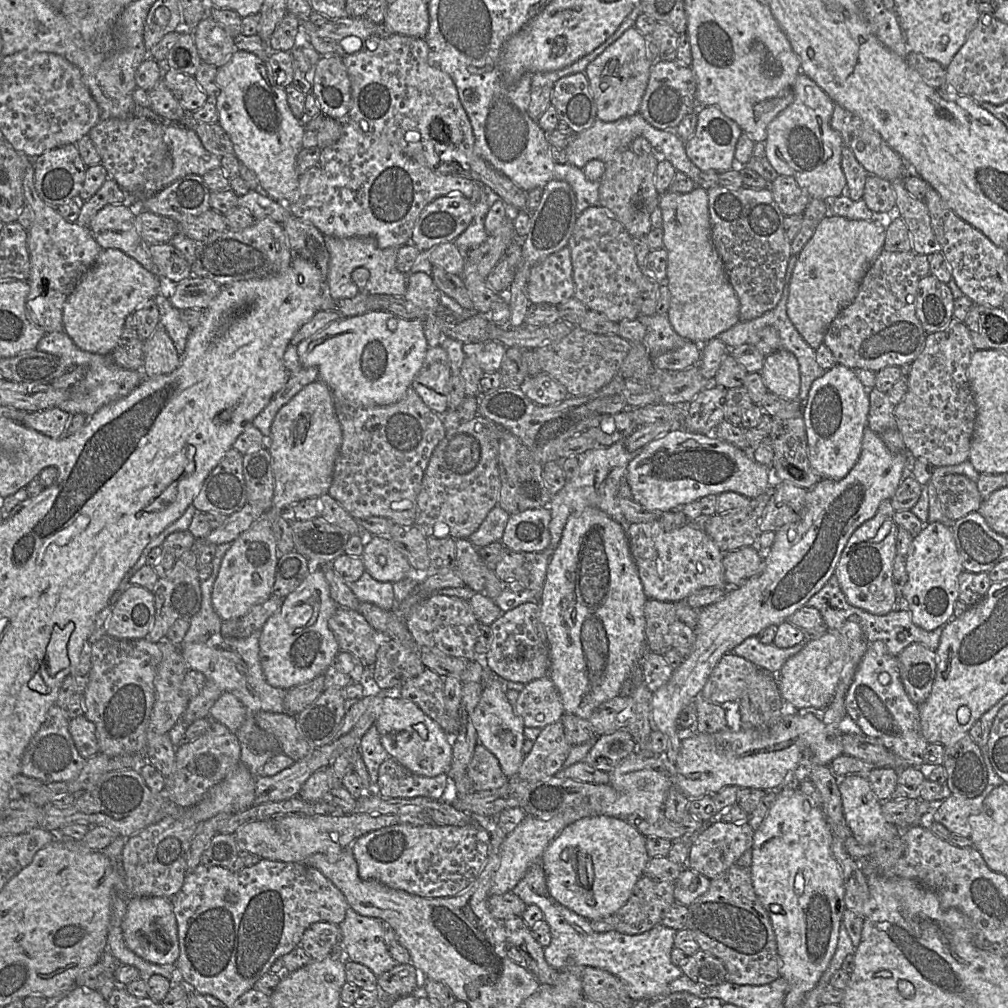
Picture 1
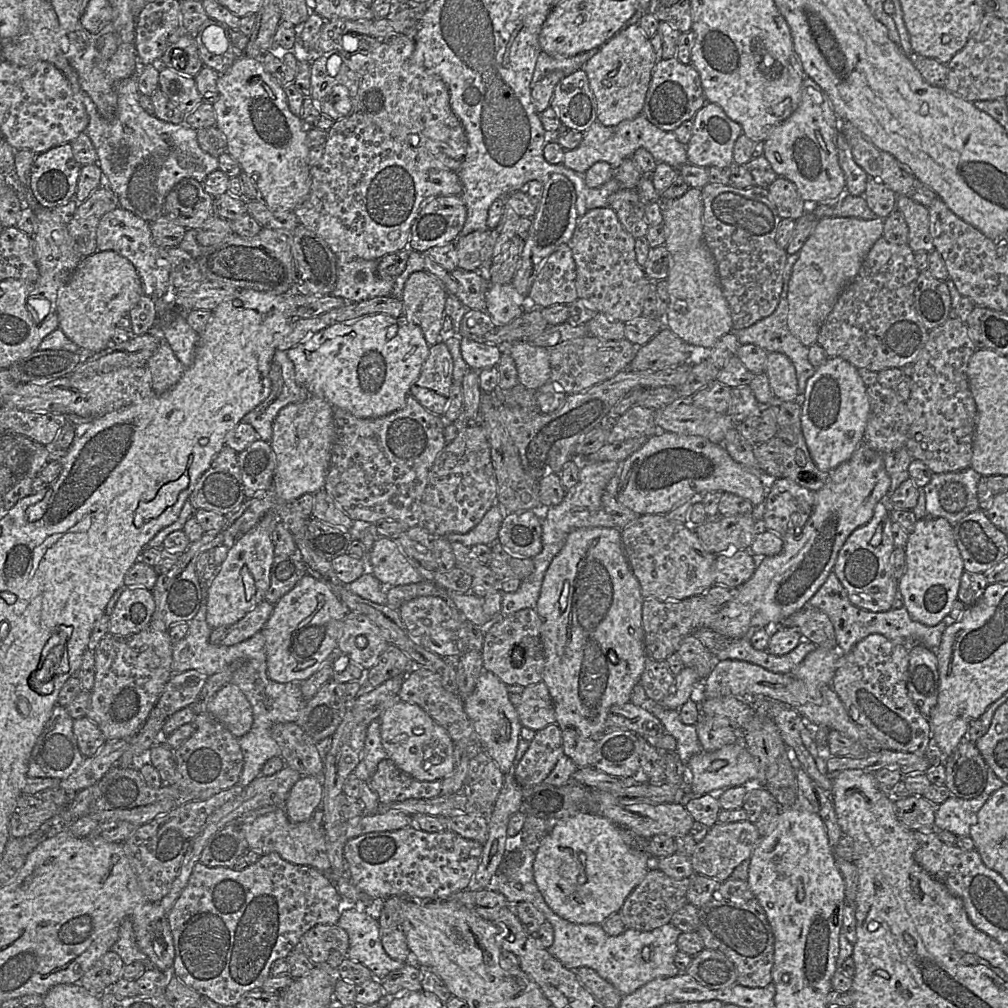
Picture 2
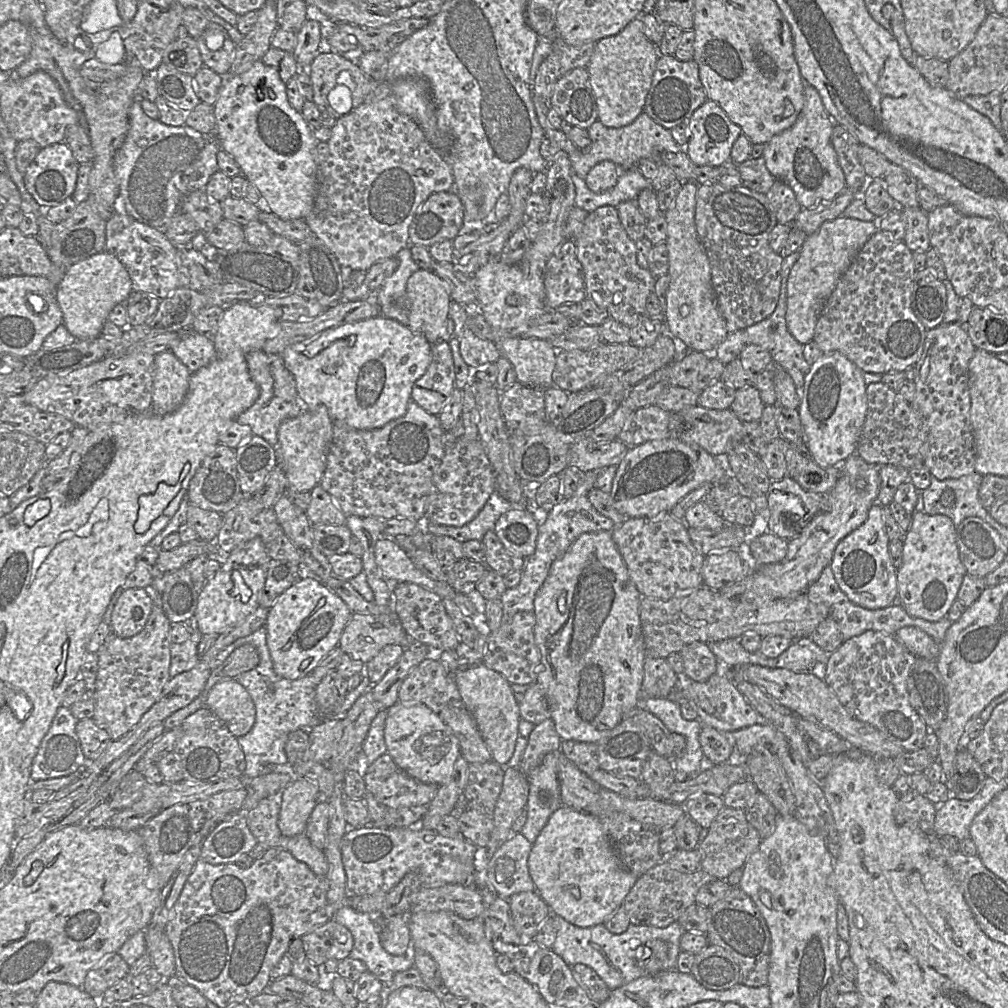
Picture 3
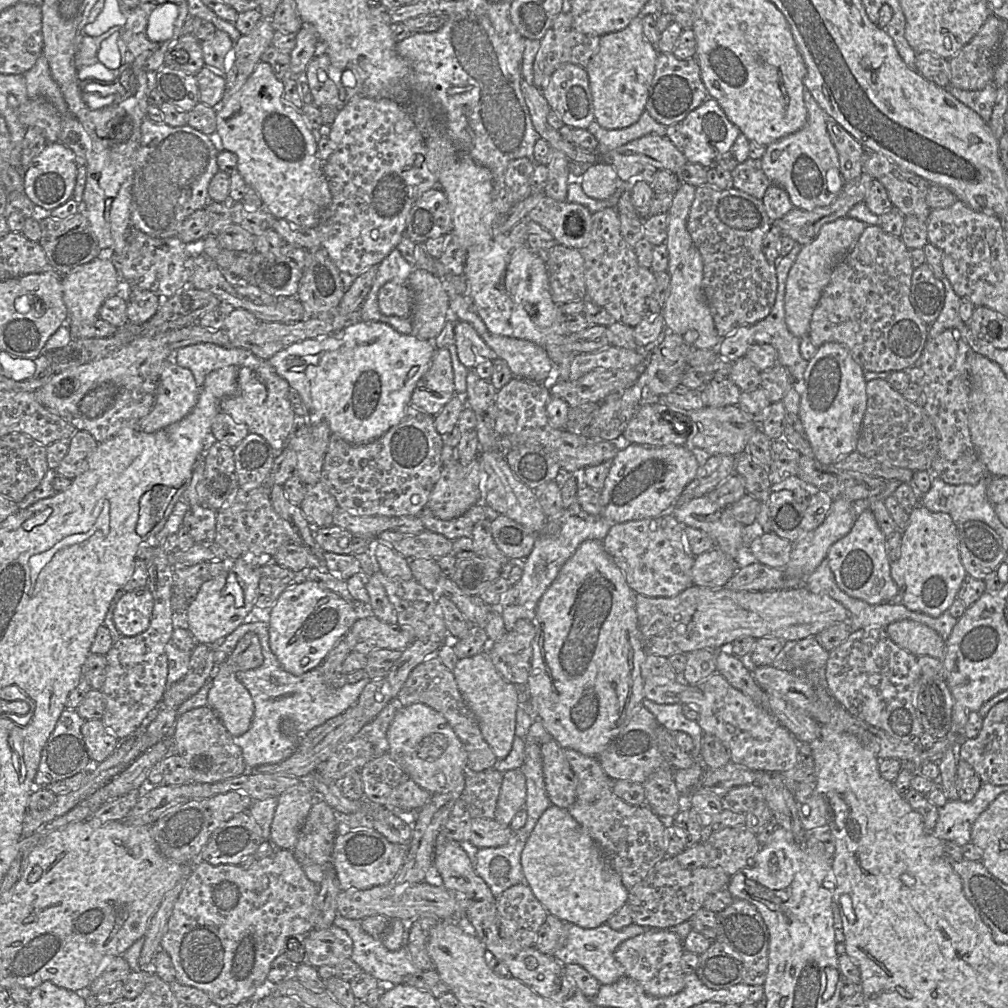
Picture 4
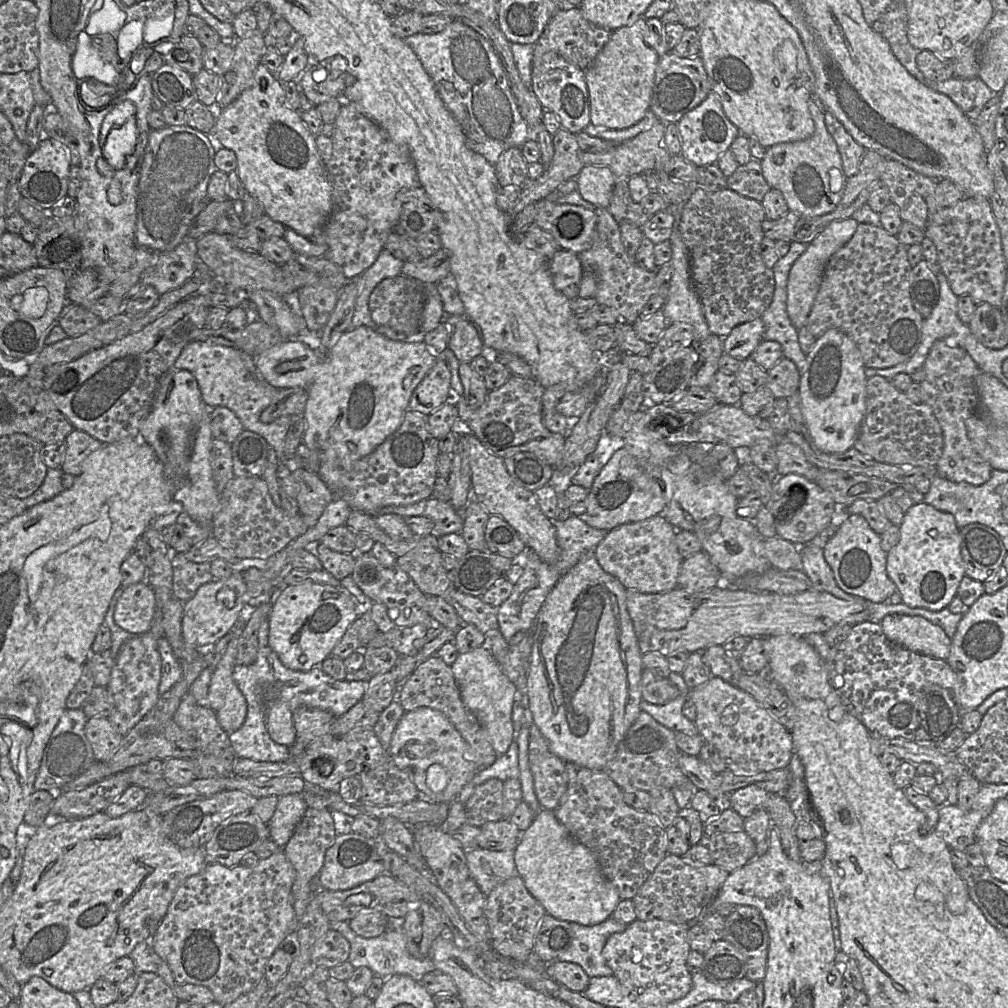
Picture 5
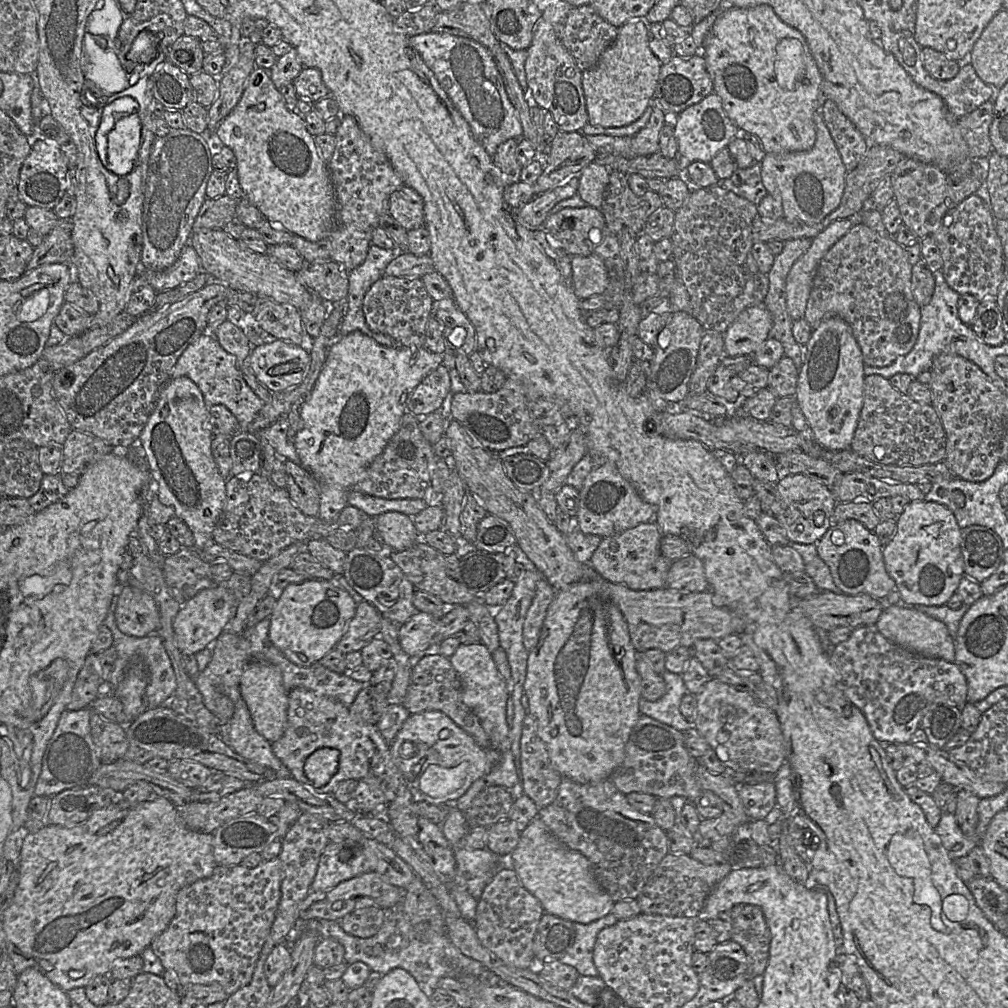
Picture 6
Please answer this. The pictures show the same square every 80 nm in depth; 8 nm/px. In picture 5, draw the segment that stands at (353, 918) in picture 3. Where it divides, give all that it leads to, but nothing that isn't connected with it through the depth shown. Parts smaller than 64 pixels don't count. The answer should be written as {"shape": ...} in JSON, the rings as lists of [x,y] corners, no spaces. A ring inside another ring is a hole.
{"shape":[[[388,918],[386,930],[377,937],[364,938],[356,934],[349,926],[347,921],[330,922],[330,929],[340,932],[350,943],[350,953],[348,962],[353,967],[368,967],[374,975],[388,978],[395,974],[404,974],[410,976],[419,982],[423,976],[429,972],[435,971],[435,965],[428,956],[423,959],[414,958],[408,951],[406,934],[403,928],[404,918]]]}

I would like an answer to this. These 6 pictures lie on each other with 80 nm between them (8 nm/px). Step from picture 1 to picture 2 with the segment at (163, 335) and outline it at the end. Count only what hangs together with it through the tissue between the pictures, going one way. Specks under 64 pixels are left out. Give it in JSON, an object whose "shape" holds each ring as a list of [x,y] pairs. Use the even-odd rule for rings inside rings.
{"shape":[[[165,340],[161,341],[156,352],[148,360],[147,367],[152,376],[153,391],[157,395],[173,388],[186,370]]]}

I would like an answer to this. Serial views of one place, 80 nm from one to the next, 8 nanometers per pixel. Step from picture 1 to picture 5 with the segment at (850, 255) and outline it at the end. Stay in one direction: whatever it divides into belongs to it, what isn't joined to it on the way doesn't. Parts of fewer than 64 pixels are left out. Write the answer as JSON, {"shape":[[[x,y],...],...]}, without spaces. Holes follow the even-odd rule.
{"shape":[[[852,217],[830,222],[814,240],[804,253],[793,263],[787,279],[787,313],[792,325],[799,330],[806,326],[807,318],[819,290],[826,264],[831,256],[843,247],[856,232],[858,222]]]}

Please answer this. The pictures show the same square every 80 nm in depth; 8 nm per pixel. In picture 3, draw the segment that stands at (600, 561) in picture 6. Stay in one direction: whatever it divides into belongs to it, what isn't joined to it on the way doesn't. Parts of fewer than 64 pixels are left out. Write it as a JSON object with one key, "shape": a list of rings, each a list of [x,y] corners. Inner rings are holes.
{"shape":[[[664,513],[657,518],[627,518],[622,524],[615,525],[611,534],[626,565],[629,578],[642,597],[667,601],[703,586],[701,569],[705,555],[692,544],[684,521],[675,519],[670,513]]]}

